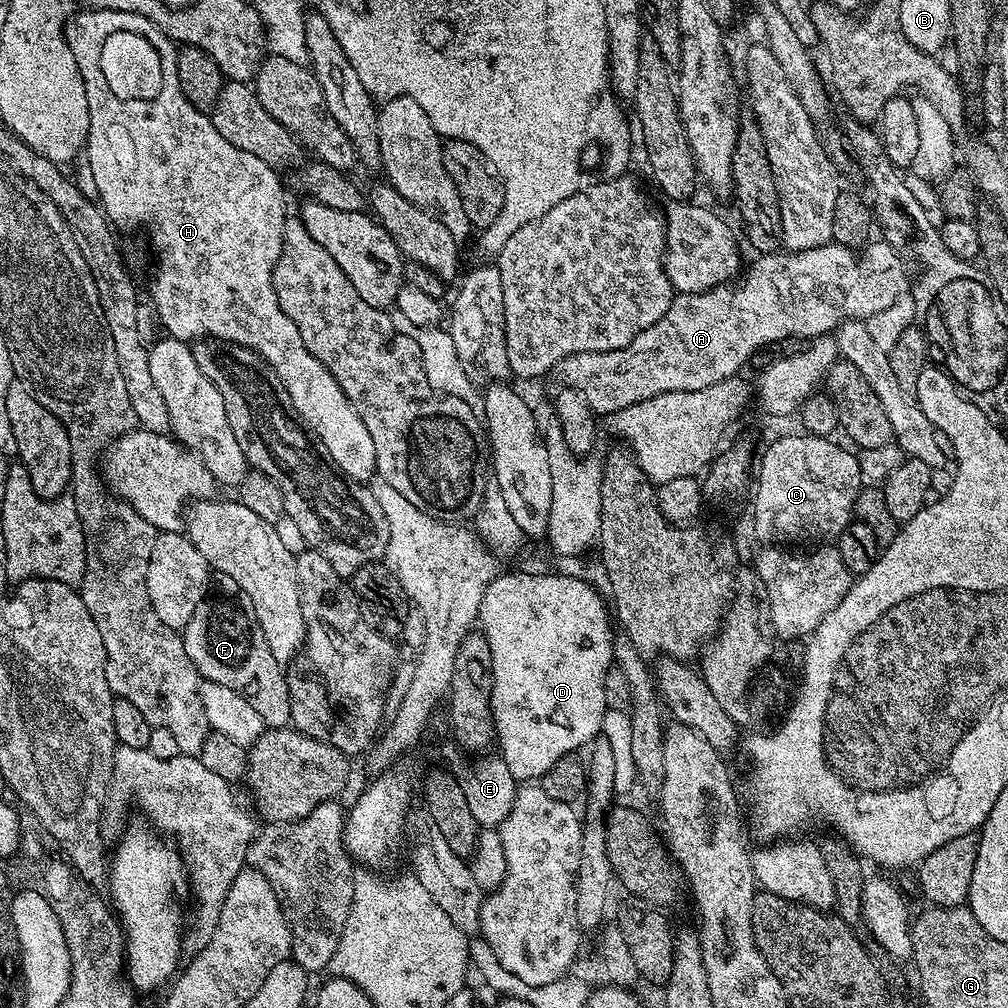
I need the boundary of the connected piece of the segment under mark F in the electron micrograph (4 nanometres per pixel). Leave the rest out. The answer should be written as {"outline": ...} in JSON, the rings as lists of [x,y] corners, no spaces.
{"outline":[[[220,576],[217,581],[214,591],[182,629],[186,654],[190,654],[190,662],[194,662],[205,681],[238,690],[238,694],[262,714],[269,729],[289,727],[293,702],[289,677],[284,677],[285,669],[278,658],[270,654],[270,646],[266,646],[266,634],[262,634],[262,626],[258,626],[250,598],[246,598],[238,582],[228,576]]]}

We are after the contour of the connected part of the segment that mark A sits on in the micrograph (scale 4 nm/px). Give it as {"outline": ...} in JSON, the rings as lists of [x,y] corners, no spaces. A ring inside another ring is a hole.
{"outline":[[[835,242],[823,244],[821,248],[811,248],[802,252],[789,252],[787,250],[777,250],[767,254],[757,255],[756,261],[752,264],[752,269],[739,282],[729,283],[727,286],[712,288],[709,292],[686,292],[675,297],[672,305],[649,328],[643,329],[633,339],[632,342],[624,349],[606,350],[605,352],[596,353],[576,353],[573,356],[567,356],[560,361],[554,368],[555,374],[560,375],[560,380],[565,389],[577,392],[579,396],[588,404],[597,417],[611,417],[613,412],[621,412],[630,406],[634,406],[638,402],[646,402],[646,398],[654,398],[658,394],[670,394],[671,392],[697,392],[698,390],[706,390],[710,386],[714,386],[723,380],[731,380],[737,375],[736,372],[743,364],[747,365],[751,361],[752,355],[759,352],[762,348],[779,345],[779,340],[804,340],[815,338],[817,336],[827,336],[833,330],[840,327],[846,320],[863,320],[867,321],[869,316],[878,314],[878,310],[886,310],[886,306],[890,306],[893,302],[898,302],[898,298],[905,295],[910,288],[910,276],[908,280],[908,272],[904,269],[905,261],[900,261],[901,253],[897,249],[892,248],[889,244],[883,242],[869,242],[863,248],[857,250],[855,248],[847,248]]]}

